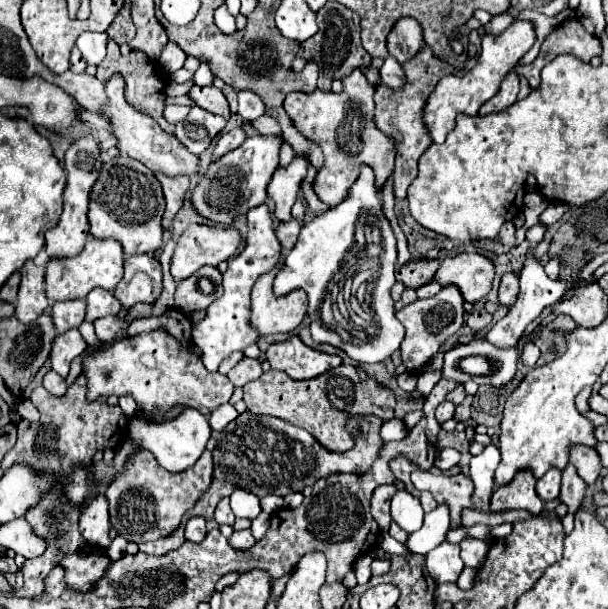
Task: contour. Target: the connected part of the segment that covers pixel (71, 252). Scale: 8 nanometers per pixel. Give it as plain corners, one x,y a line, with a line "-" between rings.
83,137
81,141
73,143
73,147
65,155
65,171
67,171
67,185
63,191
63,213
57,227
45,233
45,251
49,259
67,259
75,257
83,251
87,241
87,205
89,205
89,187
93,187
93,179
97,179
97,171
101,169
99,161
99,145
93,137

